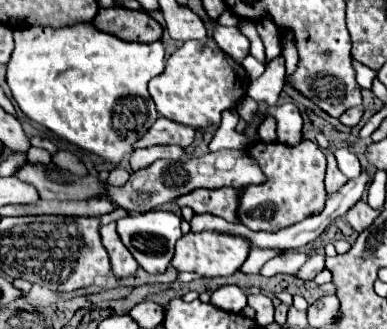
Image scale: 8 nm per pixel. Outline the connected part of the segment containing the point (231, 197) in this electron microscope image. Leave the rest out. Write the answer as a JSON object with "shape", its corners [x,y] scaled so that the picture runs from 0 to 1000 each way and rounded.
{"shape":[[[574,568],[574,574],[506,574],[455,611],[465,629],[486,623],[501,647],[548,647],[594,678],[599,672],[615,678],[610,666],[615,605],[620,605],[620,574]]]}

